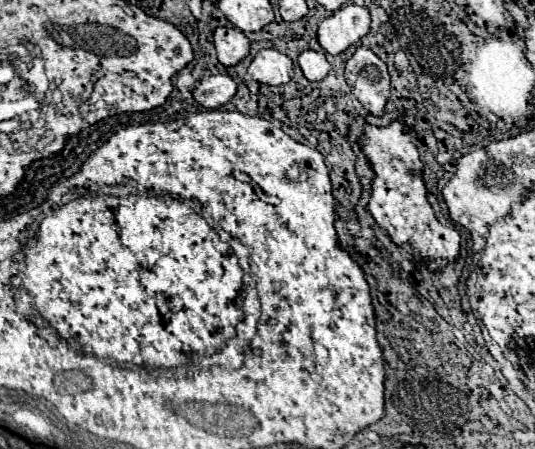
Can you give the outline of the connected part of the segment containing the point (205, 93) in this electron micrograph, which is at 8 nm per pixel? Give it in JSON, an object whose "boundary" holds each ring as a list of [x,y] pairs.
{"boundary":[[[216,74],[202,78],[194,88],[194,100],[204,108],[222,108],[234,98],[238,84],[228,74]]]}

